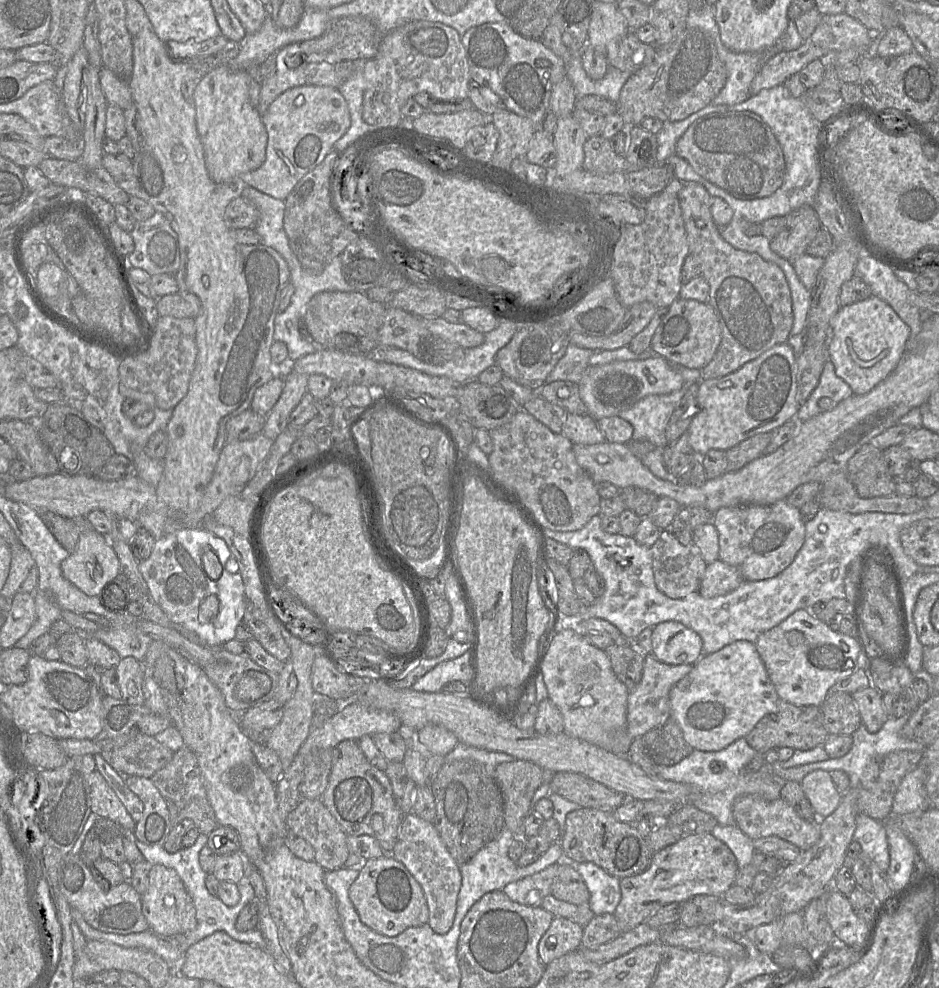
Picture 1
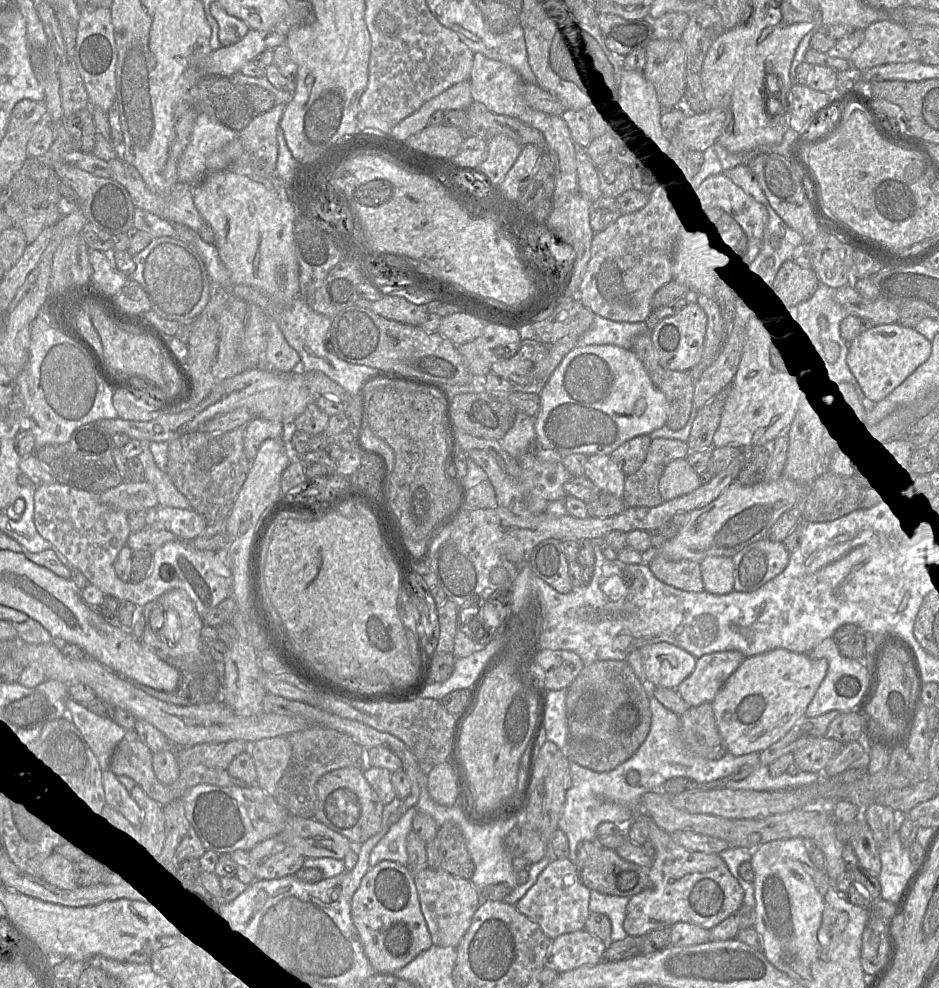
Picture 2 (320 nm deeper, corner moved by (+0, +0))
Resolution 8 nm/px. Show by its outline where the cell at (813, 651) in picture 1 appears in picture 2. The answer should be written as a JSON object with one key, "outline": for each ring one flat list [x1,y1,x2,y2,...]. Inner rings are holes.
{"outline":[[832,637,824,639,807,654,811,659,827,659,828,670,809,703,805,715,807,717,816,717,833,710,855,712,870,687,866,664,862,660,854,660,842,656,837,643]]}

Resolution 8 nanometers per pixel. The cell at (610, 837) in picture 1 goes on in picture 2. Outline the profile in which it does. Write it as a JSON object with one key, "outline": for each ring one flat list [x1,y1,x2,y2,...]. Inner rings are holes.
{"outline":[[597,839,579,842,575,865,581,882,603,894,632,897,649,887,649,868,622,858,616,850,599,844]]}

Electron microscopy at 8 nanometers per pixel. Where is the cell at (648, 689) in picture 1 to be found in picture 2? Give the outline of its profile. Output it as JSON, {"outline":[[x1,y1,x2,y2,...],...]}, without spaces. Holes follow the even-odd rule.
{"outline":[[736,650,705,654,697,658,694,671,676,688,690,706,711,703,746,656]]}

